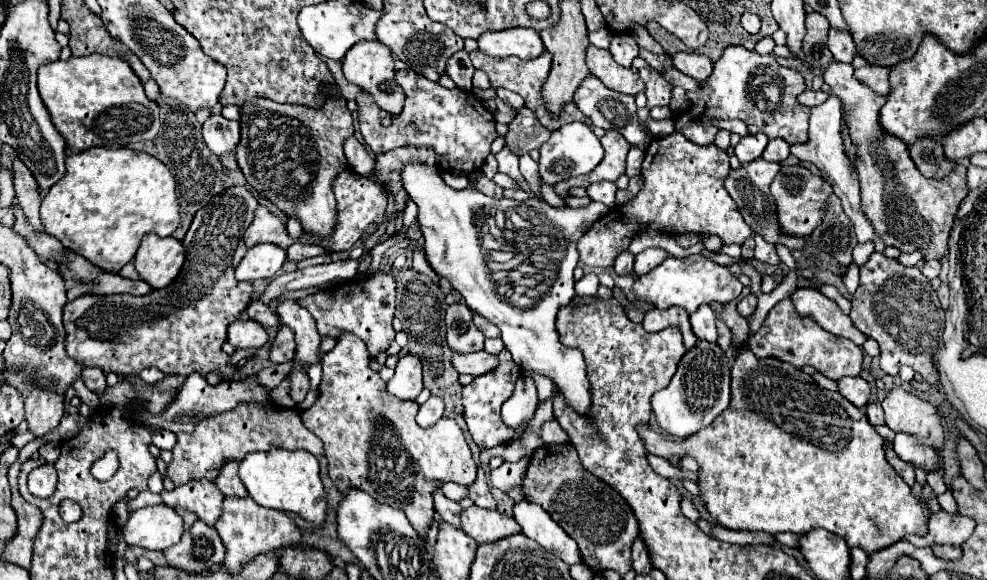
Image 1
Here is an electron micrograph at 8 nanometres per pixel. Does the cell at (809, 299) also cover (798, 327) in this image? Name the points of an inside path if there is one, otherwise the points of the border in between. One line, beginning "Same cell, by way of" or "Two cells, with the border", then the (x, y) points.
Two cells, with the border (789, 297), (796, 312), (802, 318), (811, 318), (824, 330), (831, 332), (833, 335), (847, 338), (856, 346), (862, 347)

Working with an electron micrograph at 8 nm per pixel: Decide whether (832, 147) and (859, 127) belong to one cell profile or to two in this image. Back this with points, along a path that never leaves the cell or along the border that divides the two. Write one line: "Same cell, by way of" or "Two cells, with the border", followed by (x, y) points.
Two cells, with the border (825, 83), (831, 88), (833, 95), (838, 96), (843, 102), (845, 112), (843, 117), (844, 126)

